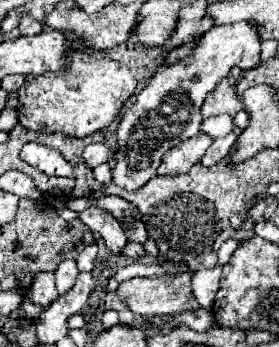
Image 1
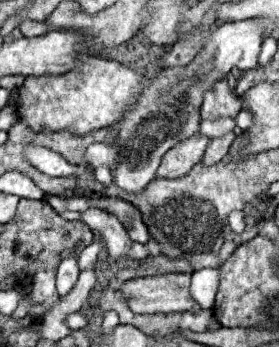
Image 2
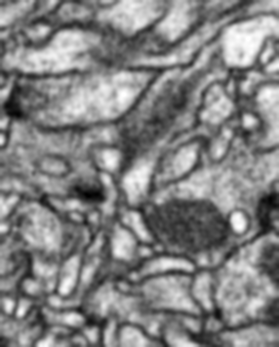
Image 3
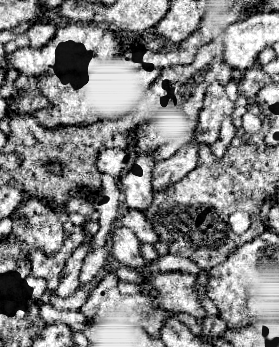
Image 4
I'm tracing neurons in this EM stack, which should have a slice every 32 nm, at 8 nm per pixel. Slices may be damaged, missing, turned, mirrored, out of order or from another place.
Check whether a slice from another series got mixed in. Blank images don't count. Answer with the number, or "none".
none

